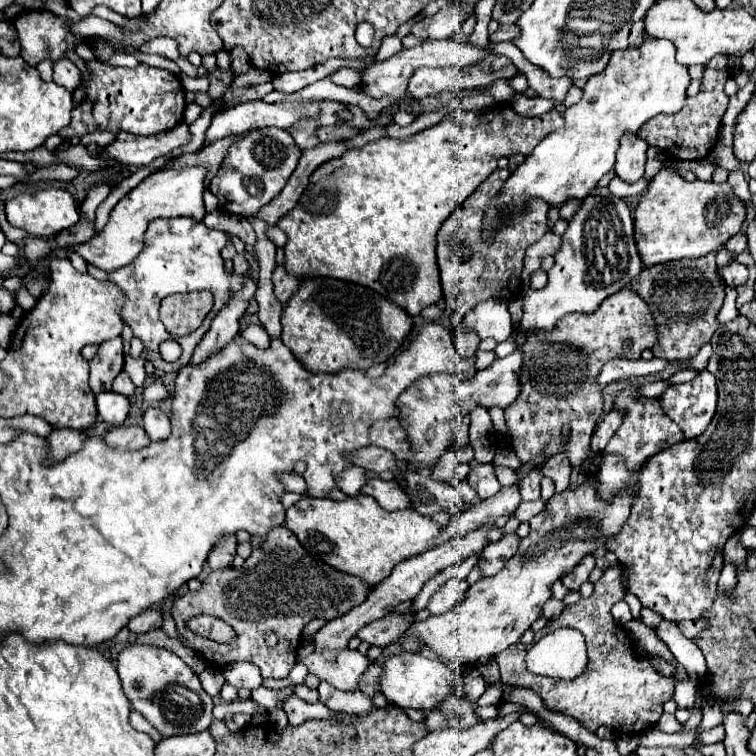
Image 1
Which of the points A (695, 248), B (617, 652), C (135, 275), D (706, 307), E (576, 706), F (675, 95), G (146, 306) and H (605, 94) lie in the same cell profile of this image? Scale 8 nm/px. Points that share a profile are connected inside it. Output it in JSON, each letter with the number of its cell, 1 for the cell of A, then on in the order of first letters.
{"A":1,"B":2,"C":3,"D":4,"E":2,"F":5,"G":3,"H":5}

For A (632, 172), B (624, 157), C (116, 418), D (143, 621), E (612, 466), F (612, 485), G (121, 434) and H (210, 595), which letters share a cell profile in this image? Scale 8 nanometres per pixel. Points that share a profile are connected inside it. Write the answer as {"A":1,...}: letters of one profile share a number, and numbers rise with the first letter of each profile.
{"A":1,"B":1,"C":2,"D":3,"E":4,"F":4,"G":5,"H":6}

